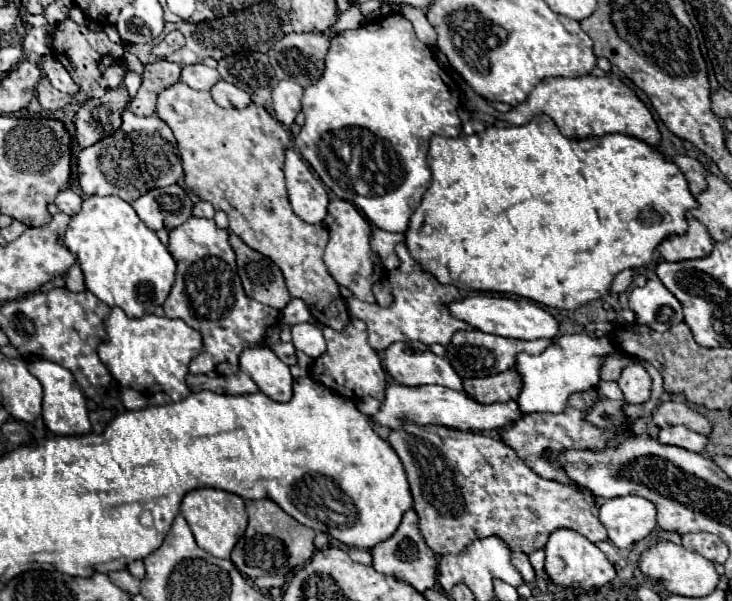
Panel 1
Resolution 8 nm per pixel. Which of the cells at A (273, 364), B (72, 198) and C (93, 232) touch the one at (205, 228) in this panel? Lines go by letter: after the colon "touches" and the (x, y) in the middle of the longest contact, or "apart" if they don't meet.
A: touches (244, 349)
B: apart
C: touches (174, 272)

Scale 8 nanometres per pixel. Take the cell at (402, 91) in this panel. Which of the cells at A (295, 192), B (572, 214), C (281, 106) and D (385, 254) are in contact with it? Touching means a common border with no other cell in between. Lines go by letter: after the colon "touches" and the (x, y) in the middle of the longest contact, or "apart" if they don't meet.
A: touches (311, 167)
B: touches (427, 160)
C: touches (301, 98)
D: touches (386, 229)

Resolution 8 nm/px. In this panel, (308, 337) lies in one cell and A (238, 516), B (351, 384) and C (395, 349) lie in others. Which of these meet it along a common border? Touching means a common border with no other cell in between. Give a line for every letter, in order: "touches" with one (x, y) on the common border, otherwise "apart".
A: apart
B: touches (325, 343)
C: apart

